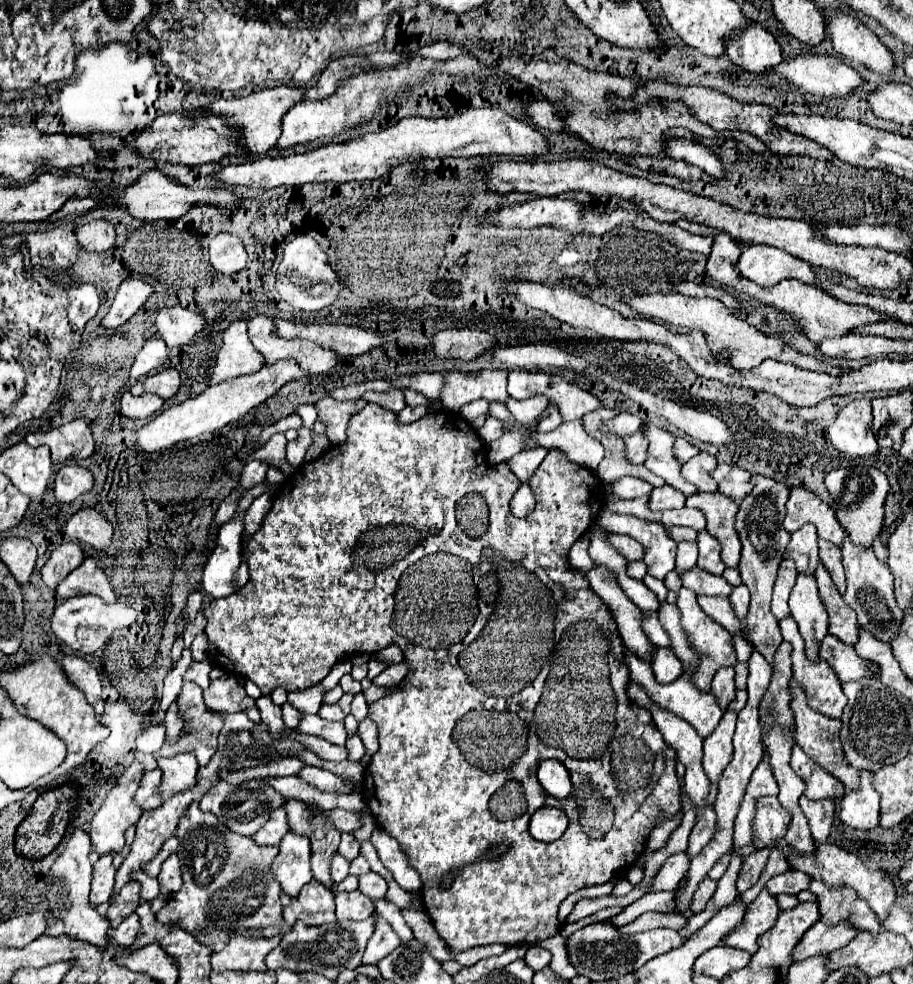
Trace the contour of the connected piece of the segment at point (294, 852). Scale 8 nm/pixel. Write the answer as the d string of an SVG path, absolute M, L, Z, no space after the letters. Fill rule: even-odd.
M288 832L278 848L280 852L272 862L274 880L280 884L282 894L296 898L302 886L312 880L310 842L304 836Z

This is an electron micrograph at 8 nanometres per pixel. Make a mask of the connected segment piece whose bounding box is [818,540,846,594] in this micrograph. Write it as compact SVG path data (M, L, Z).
M818 540L818 548L820 548L820 560L826 566L826 570L830 572L836 588L840 594L844 594L846 590L846 578L844 578L844 568L842 568L842 552L838 546L826 542L826 540Z

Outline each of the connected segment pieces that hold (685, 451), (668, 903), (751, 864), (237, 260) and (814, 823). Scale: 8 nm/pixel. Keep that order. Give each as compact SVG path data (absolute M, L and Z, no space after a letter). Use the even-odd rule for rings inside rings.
M676 438L676 446L674 446L674 452L676 452L676 458L680 460L680 462L688 462L692 456L696 456L700 450L694 446L694 444L690 444L690 442L686 442L684 438Z
M674 890L650 892L650 894L642 896L634 904L626 906L622 914L618 914L616 918L612 918L612 922L616 926L624 926L624 924L630 924L634 918L638 918L644 912L662 912L662 914L674 912Z
M762 848L762 850L752 852L748 858L744 858L742 870L740 870L738 882L736 882L738 892L744 892L744 890L748 890L752 884L756 884L760 872L762 872L764 866L766 866L768 854L770 854L770 848Z
M220 232L210 240L210 264L220 274L236 274L246 268L246 250L238 236Z
M806 796L800 798L800 808L808 820L812 838L822 844L828 838L832 820L834 820L834 802L832 800L808 800Z

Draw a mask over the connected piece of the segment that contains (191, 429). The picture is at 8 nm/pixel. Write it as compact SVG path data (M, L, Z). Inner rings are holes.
M280 360L276 364L262 366L258 372L252 372L246 376L236 376L232 380L224 380L216 386L206 388L200 396L190 398L182 404L176 404L176 406L164 410L162 414L158 414L156 418L152 418L144 428L138 430L136 446L142 448L146 454L150 454L150 452L172 448L174 444L188 440L188 438L196 438L204 432L214 432L214 430L226 426L228 422L240 420L252 408L256 408L258 404L262 404L264 400L274 396L286 382L300 380L304 376L308 376L308 372L304 372L296 364L296 360Z

